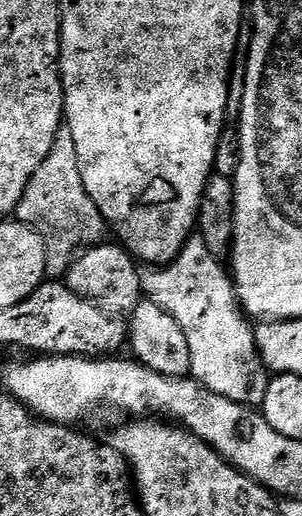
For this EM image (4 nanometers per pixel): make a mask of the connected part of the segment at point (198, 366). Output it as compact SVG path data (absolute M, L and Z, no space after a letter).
M191 235L175 261L161 267L147 268L148 271L142 273L142 291L149 300L164 307L180 323L192 351L190 371L193 380L236 403L258 407L266 398L272 377L258 350L255 326L239 302L238 290L228 276L227 266L225 269L222 264L219 257L212 255L201 235Z

